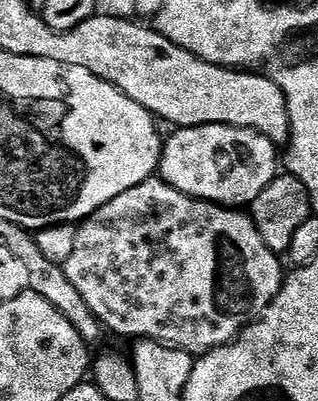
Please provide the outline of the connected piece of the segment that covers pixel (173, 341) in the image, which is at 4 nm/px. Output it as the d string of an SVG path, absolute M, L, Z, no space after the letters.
M154 177L135 185L135 189L127 189L127 193L119 193L107 205L95 209L80 226L77 227L75 237L75 250L71 257L63 264L67 273L67 281L75 285L75 289L87 301L91 313L101 323L106 332L114 331L117 335L126 335L129 341L138 339L153 339L157 343L165 343L168 347L174 347L185 351L194 357L206 355L208 351L214 351L216 347L222 347L233 342L245 328L251 326L260 319L262 313L275 301L283 282L283 270L278 252L267 249L263 237L259 237L259 229L255 229L252 218L244 210L220 207L218 203L205 203L201 199L193 199L189 195L179 193L171 185L167 185L159 177Z

